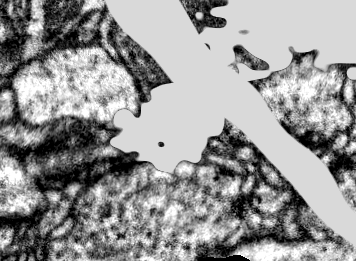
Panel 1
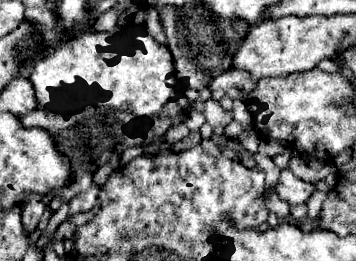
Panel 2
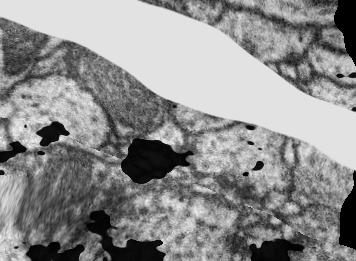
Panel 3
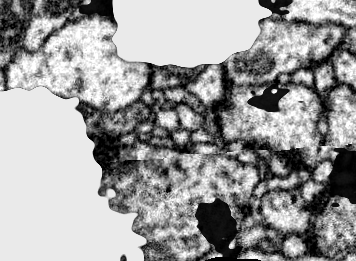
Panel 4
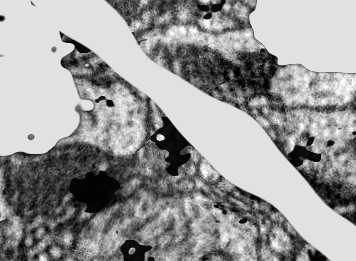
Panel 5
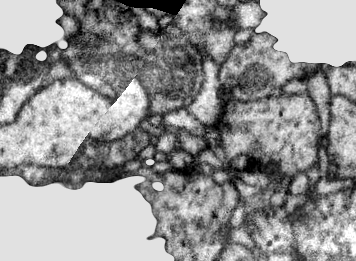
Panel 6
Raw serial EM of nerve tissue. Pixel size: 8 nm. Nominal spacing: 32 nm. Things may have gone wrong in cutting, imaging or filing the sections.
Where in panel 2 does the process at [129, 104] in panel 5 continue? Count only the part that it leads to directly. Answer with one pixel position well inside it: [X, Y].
[127, 70]

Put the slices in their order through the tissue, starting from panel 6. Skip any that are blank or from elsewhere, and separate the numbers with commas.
6, 4, 3, 1, 2, 5

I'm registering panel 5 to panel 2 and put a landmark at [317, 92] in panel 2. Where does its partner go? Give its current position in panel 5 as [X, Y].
[345, 132]

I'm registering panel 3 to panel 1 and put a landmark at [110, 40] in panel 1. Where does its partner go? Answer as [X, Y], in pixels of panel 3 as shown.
[80, 70]

